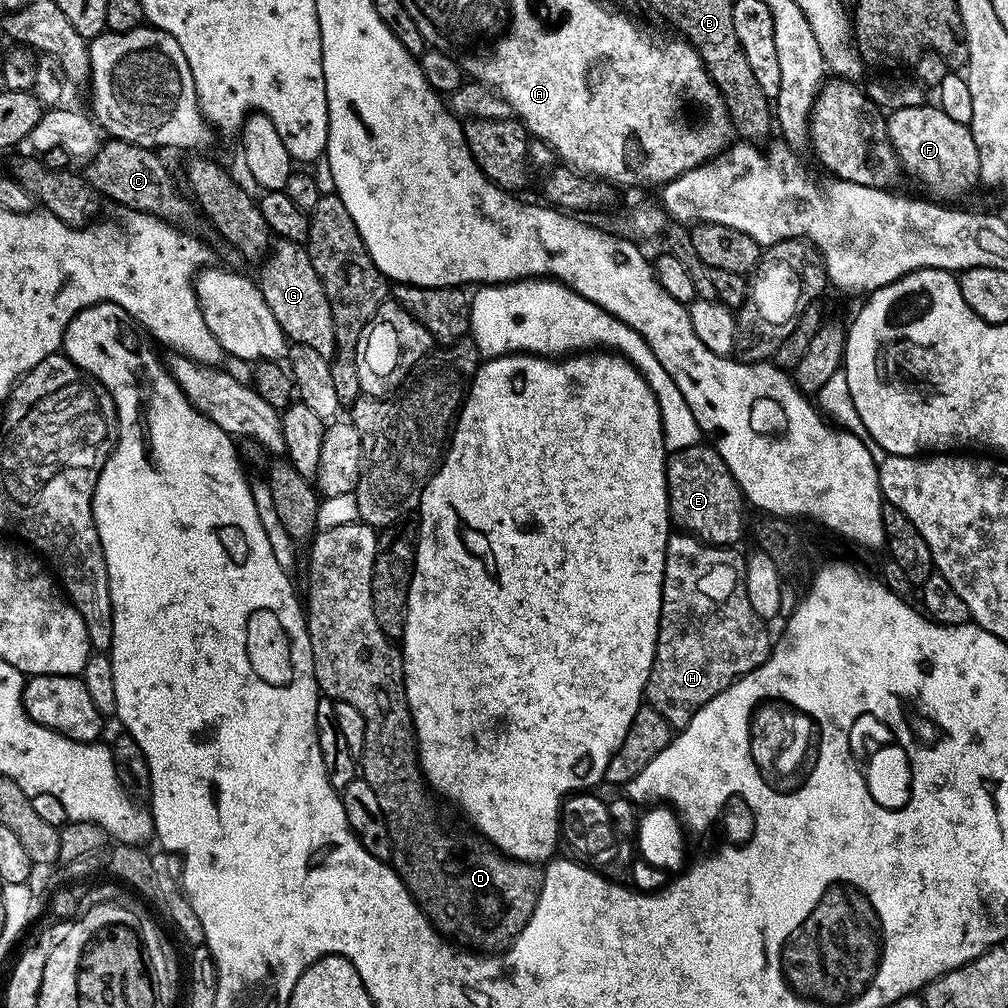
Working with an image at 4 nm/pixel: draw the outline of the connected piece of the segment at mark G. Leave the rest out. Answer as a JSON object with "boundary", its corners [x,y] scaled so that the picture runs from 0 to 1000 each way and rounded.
{"boundary":[[[273,237],[266,252],[257,263],[256,281],[260,296],[264,296],[264,304],[268,304],[268,312],[276,315],[276,323],[290,341],[308,343],[314,351],[329,354],[333,350],[331,339],[331,312],[327,312],[327,300],[323,296],[323,288],[319,288],[319,280],[315,272],[312,272],[312,260],[308,260],[308,252],[302,242],[293,242],[287,238]]]}

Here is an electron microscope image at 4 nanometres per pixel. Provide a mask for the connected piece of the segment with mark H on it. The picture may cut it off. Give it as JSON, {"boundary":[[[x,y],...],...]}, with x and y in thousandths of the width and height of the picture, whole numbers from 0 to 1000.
{"boundary":[[[682,530],[664,531],[659,547],[655,624],[639,689],[645,701],[653,704],[653,708],[657,708],[657,712],[661,712],[668,723],[680,722],[688,708],[700,700],[700,696],[704,696],[741,667],[747,667],[752,660],[761,657],[762,648],[766,645],[768,635],[762,632],[763,620],[752,609],[748,609],[744,601],[738,568],[739,553],[734,553],[730,547],[729,543],[700,540]]]}

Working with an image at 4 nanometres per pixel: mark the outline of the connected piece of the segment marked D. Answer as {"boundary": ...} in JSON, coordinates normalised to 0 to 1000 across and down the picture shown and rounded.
{"boundary":[[[354,518],[347,521],[331,522],[329,525],[314,527],[308,536],[310,545],[306,548],[306,595],[304,591],[304,614],[306,616],[306,628],[308,629],[308,641],[310,642],[310,656],[312,657],[312,669],[313,679],[322,691],[330,695],[338,694],[347,696],[355,708],[359,708],[361,717],[361,746],[355,751],[356,761],[359,763],[359,772],[375,788],[375,800],[381,809],[381,814],[385,820],[385,837],[389,841],[387,856],[389,862],[395,867],[395,871],[403,879],[403,883],[411,891],[411,895],[421,904],[438,929],[451,935],[457,941],[467,942],[473,946],[492,946],[507,937],[508,932],[518,924],[520,917],[528,910],[530,899],[536,890],[536,876],[540,873],[539,864],[533,858],[526,857],[522,853],[512,853],[508,849],[501,849],[485,837],[479,829],[471,824],[452,825],[440,814],[437,802],[432,798],[430,787],[427,785],[421,767],[415,757],[415,743],[413,741],[413,722],[409,718],[407,700],[403,692],[403,681],[401,680],[401,648],[396,642],[389,643],[390,636],[375,621],[375,613],[371,613],[371,597],[369,596],[369,566],[373,557],[373,545],[375,543],[375,528],[370,521]]]}

